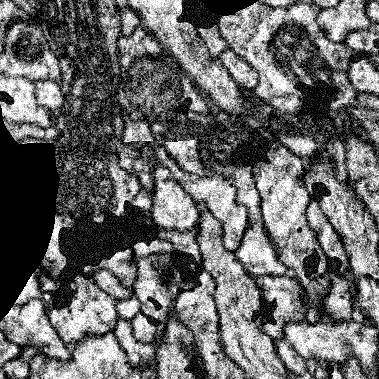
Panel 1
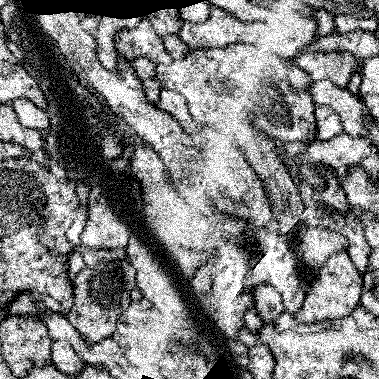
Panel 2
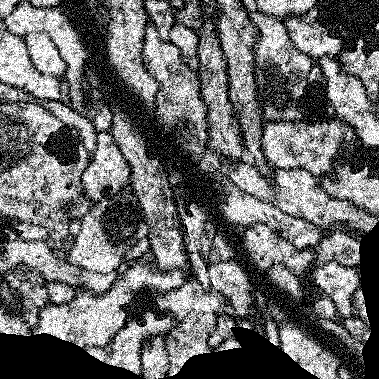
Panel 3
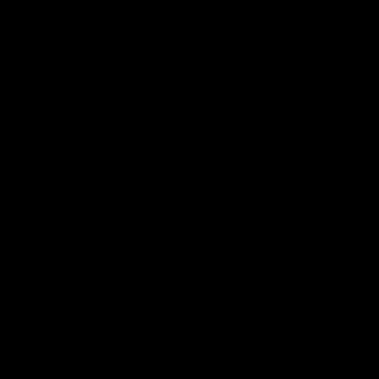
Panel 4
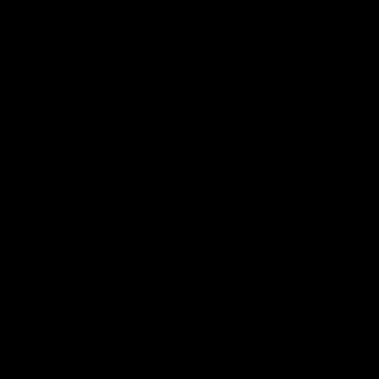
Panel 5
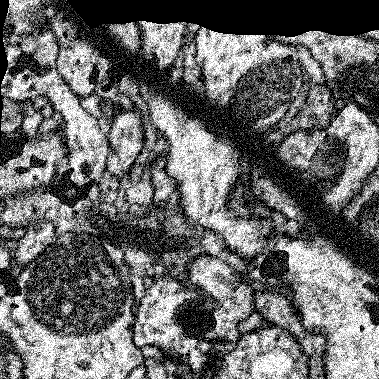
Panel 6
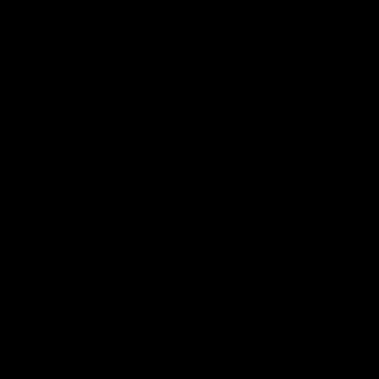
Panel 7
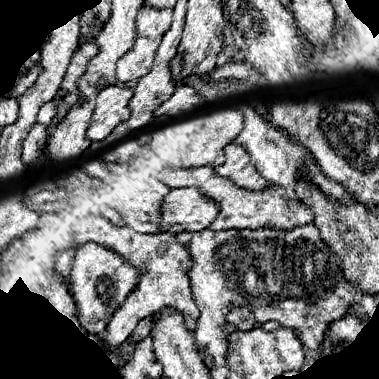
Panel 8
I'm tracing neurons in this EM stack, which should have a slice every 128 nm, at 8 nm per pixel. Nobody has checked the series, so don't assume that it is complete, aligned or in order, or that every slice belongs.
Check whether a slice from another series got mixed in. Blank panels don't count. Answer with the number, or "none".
6

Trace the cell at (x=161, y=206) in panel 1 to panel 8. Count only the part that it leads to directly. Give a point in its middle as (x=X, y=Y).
(x=111, y=111)

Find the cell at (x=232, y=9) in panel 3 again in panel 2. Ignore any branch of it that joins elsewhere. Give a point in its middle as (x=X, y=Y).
(x=285, y=200)

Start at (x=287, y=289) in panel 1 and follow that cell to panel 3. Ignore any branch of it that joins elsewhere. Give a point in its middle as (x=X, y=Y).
(x=229, y=280)

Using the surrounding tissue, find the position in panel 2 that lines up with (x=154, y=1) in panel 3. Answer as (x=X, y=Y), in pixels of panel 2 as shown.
(x=143, y=70)

